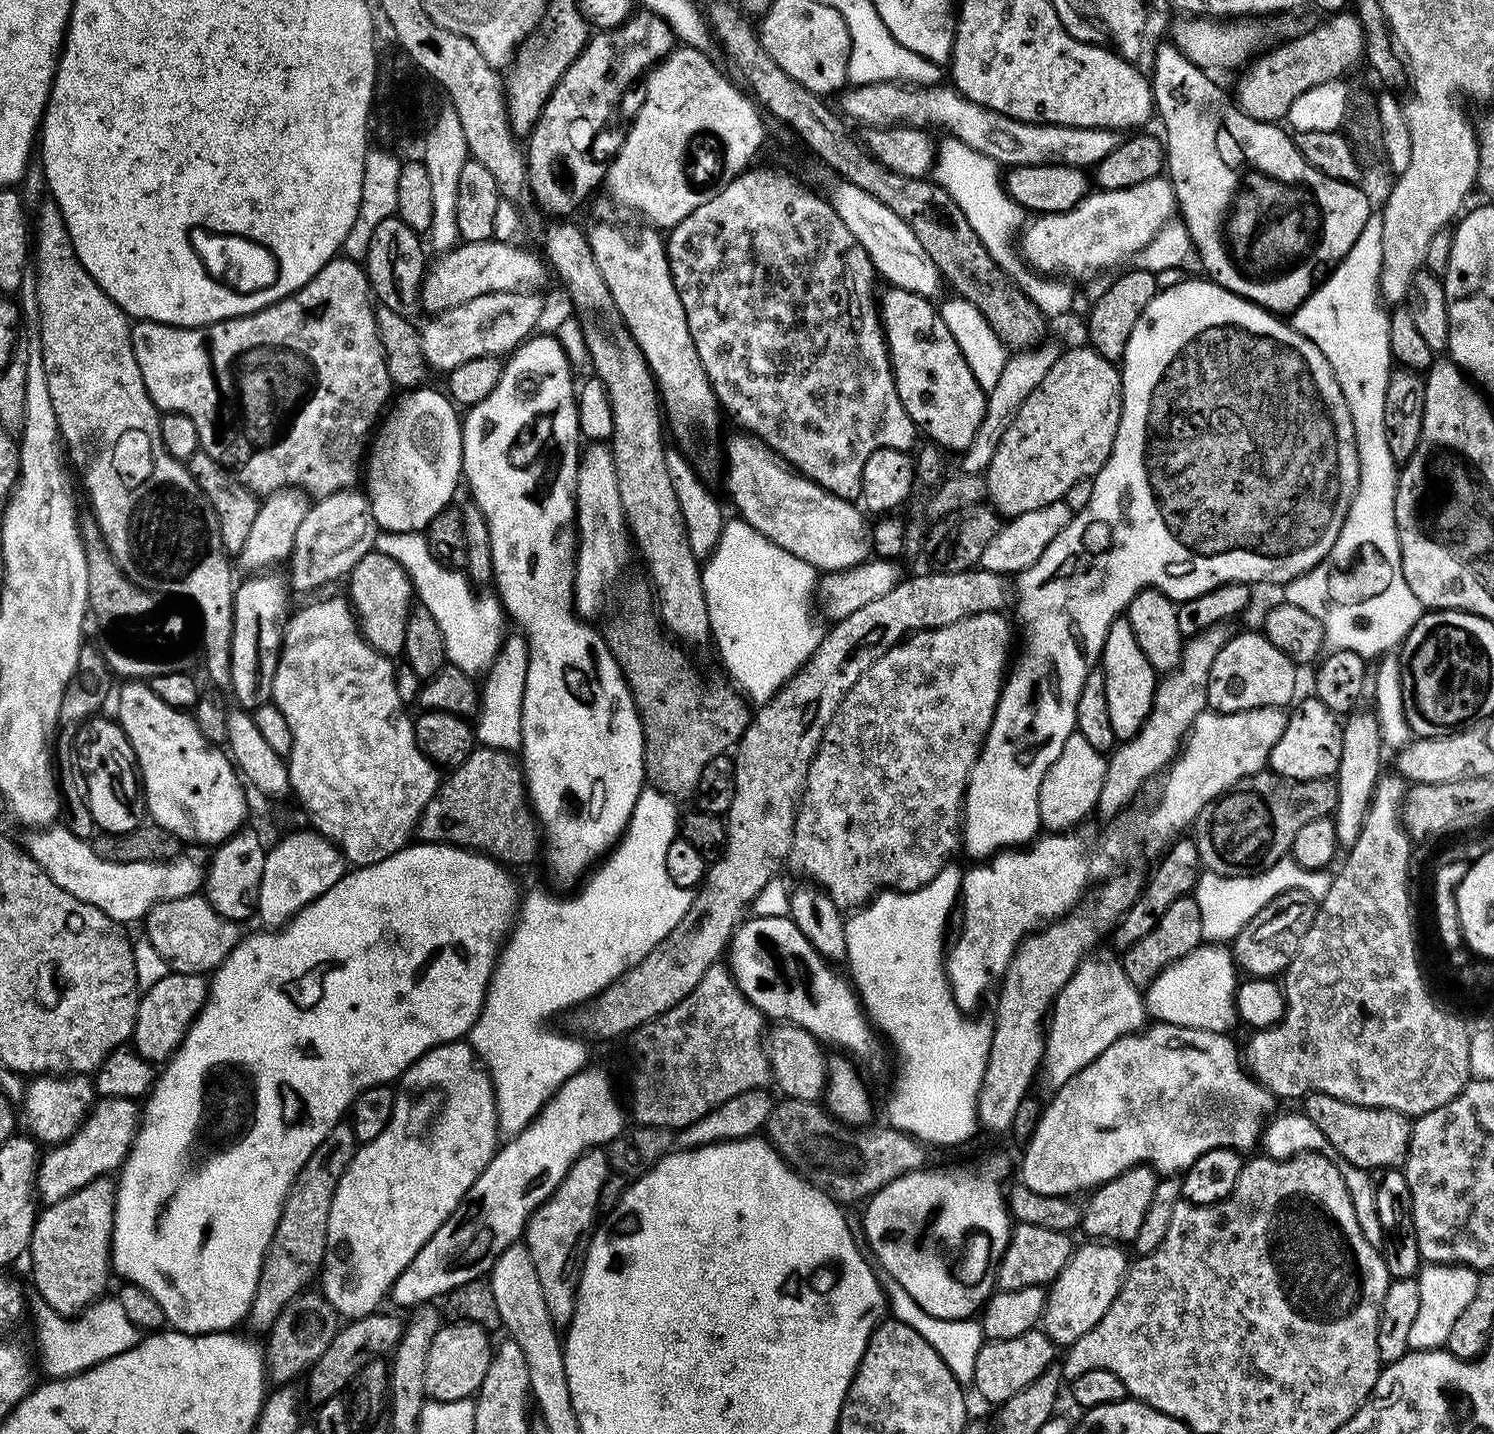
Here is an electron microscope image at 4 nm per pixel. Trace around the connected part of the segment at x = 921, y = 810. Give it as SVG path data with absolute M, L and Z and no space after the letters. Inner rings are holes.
M983 612L974 614L970 618L962 618L962 622L954 622L950 626L913 632L886 654L882 654L882 658L878 658L878 662L874 662L870 670L866 670L866 674L858 678L858 682L854 682L854 686L842 698L832 720L824 727L822 742L810 762L810 770L804 783L804 793L800 795L800 806L796 810L796 821L792 831L792 849L787 863L793 864L796 869L808 875L805 877L811 883L823 888L837 908L859 910L877 892L885 890L898 892L918 890L929 884L946 865L953 863L955 856L952 855L956 851L958 853L961 851L964 791L968 785L970 770L990 730L994 710L1000 701L1000 689L1003 688L1006 679L1006 669L1010 664L1008 651L1012 648L1014 628L1010 620L1008 625L1006 617L1007 615L999 612Z

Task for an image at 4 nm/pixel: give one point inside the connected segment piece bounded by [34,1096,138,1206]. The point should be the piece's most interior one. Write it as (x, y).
(100, 1145)

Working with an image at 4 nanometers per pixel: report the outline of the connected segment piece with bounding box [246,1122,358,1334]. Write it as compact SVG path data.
M351 1123L335 1124L318 1150L310 1154L306 1166L302 1166L302 1170L296 1175L288 1197L284 1200L278 1226L264 1255L258 1286L254 1290L252 1305L246 1317L246 1324L254 1331L264 1334L272 1329L278 1314L282 1314L288 1303L311 1285L308 1284L311 1280L313 1283L317 1279L324 1263L330 1202L334 1198L340 1175L350 1166L357 1147Z

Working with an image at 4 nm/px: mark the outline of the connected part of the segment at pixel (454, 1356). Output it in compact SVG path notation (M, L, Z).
M465 1320L445 1323L434 1334L434 1342L430 1342L430 1354L426 1358L426 1390L425 1397L428 1400L438 1402L454 1402L455 1400L467 1400L475 1397L480 1391L482 1382L486 1378L486 1370L490 1370L490 1362L494 1351L493 1341L488 1341L489 1329L481 1324L471 1324Z

